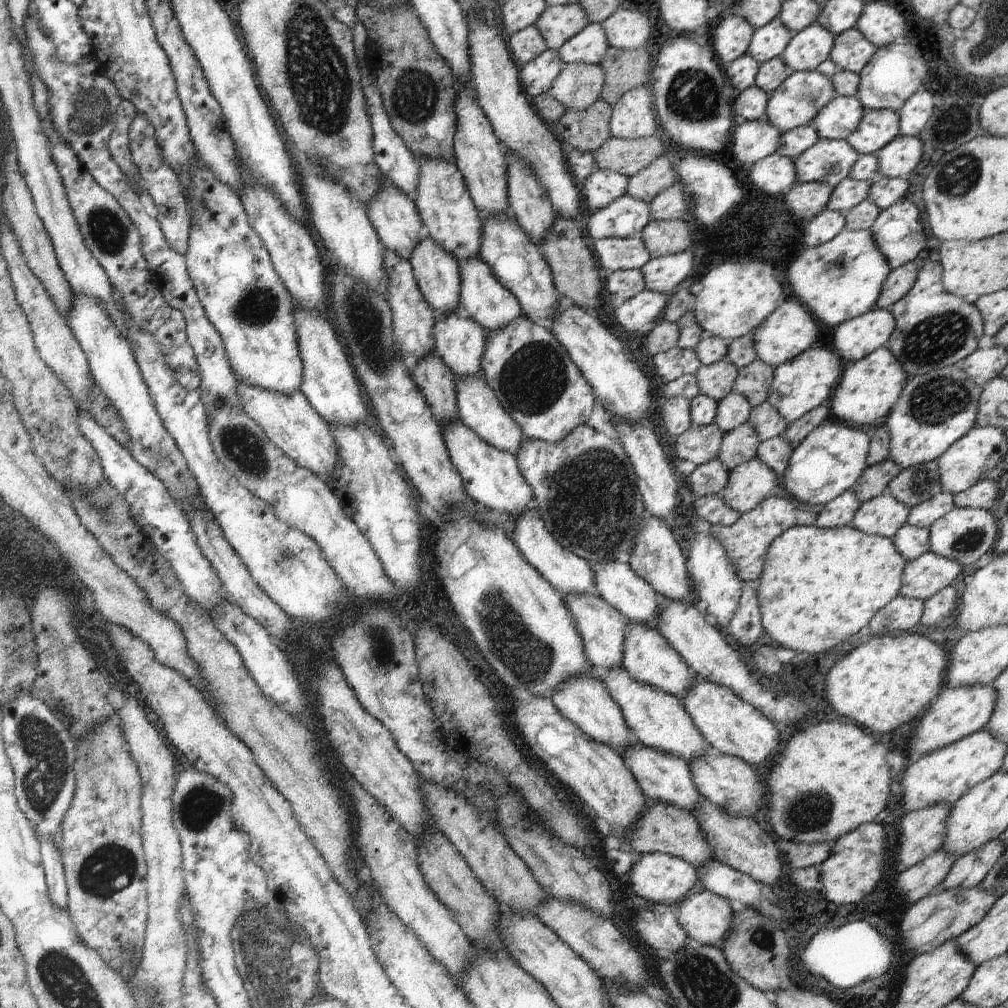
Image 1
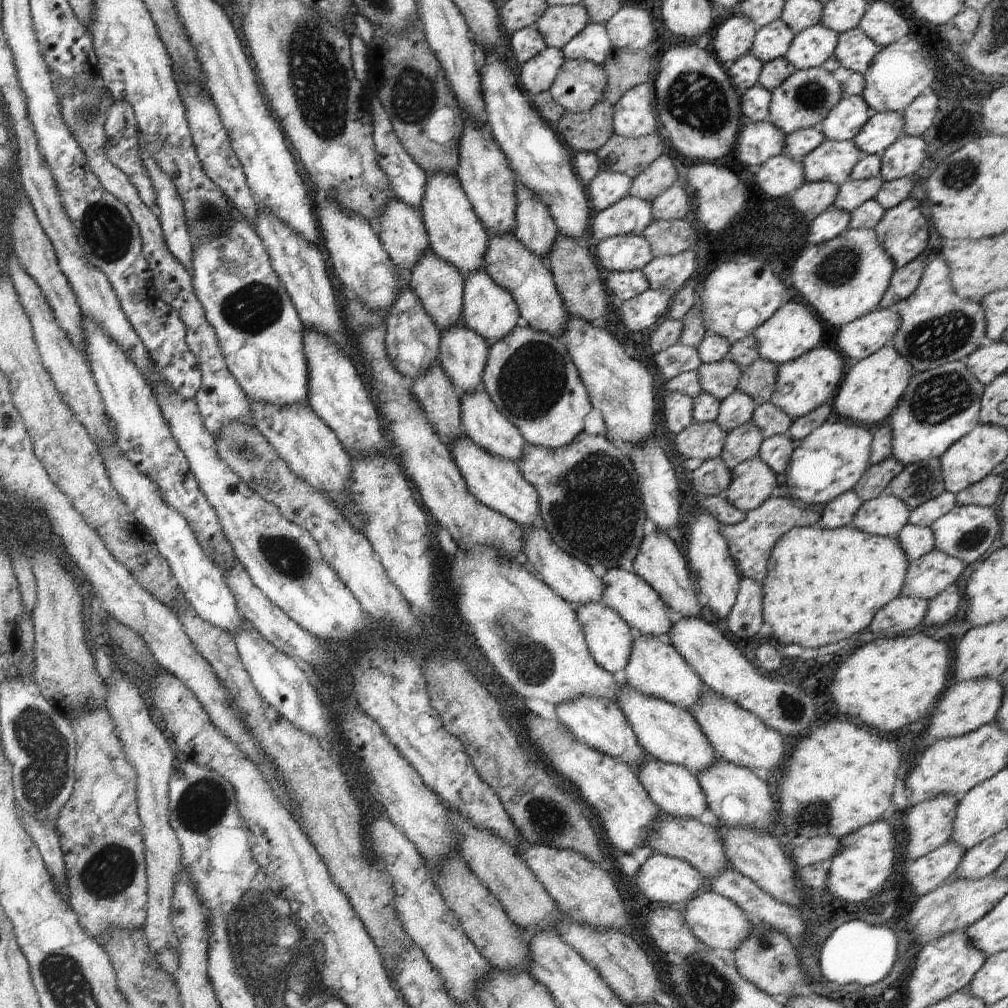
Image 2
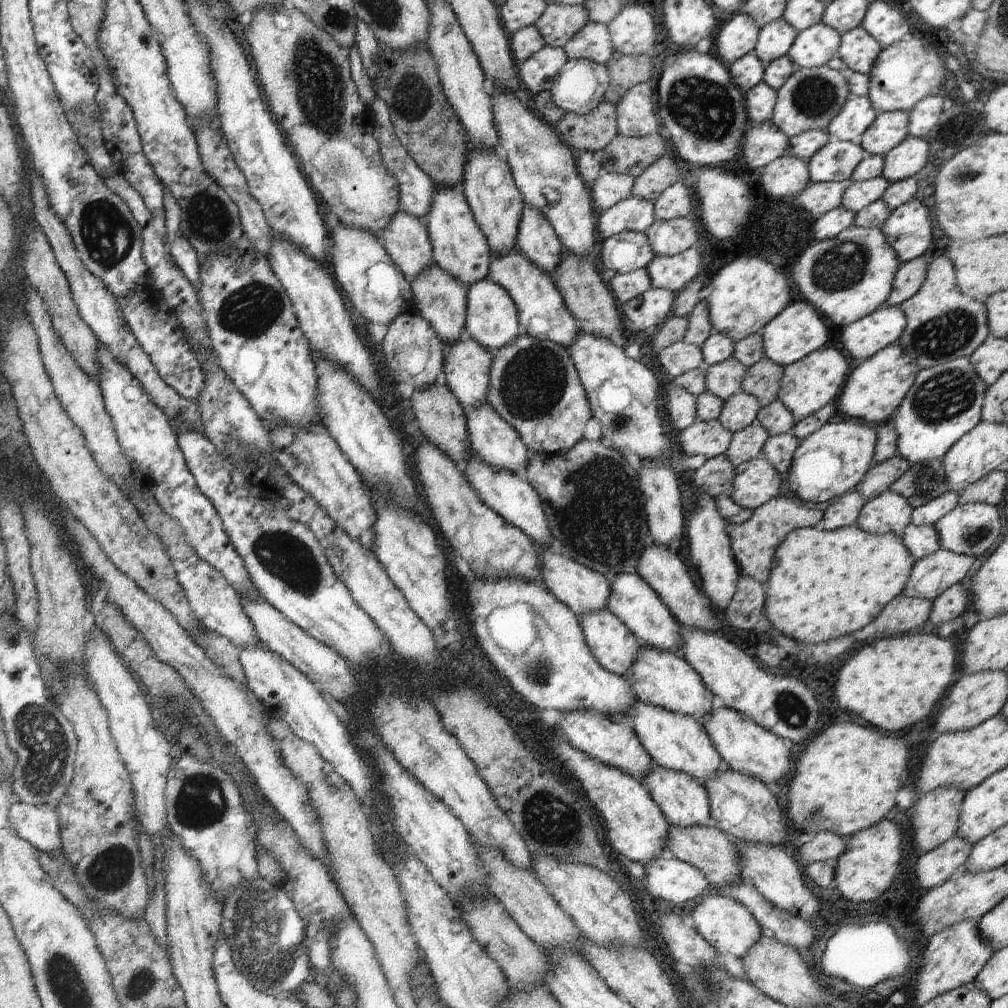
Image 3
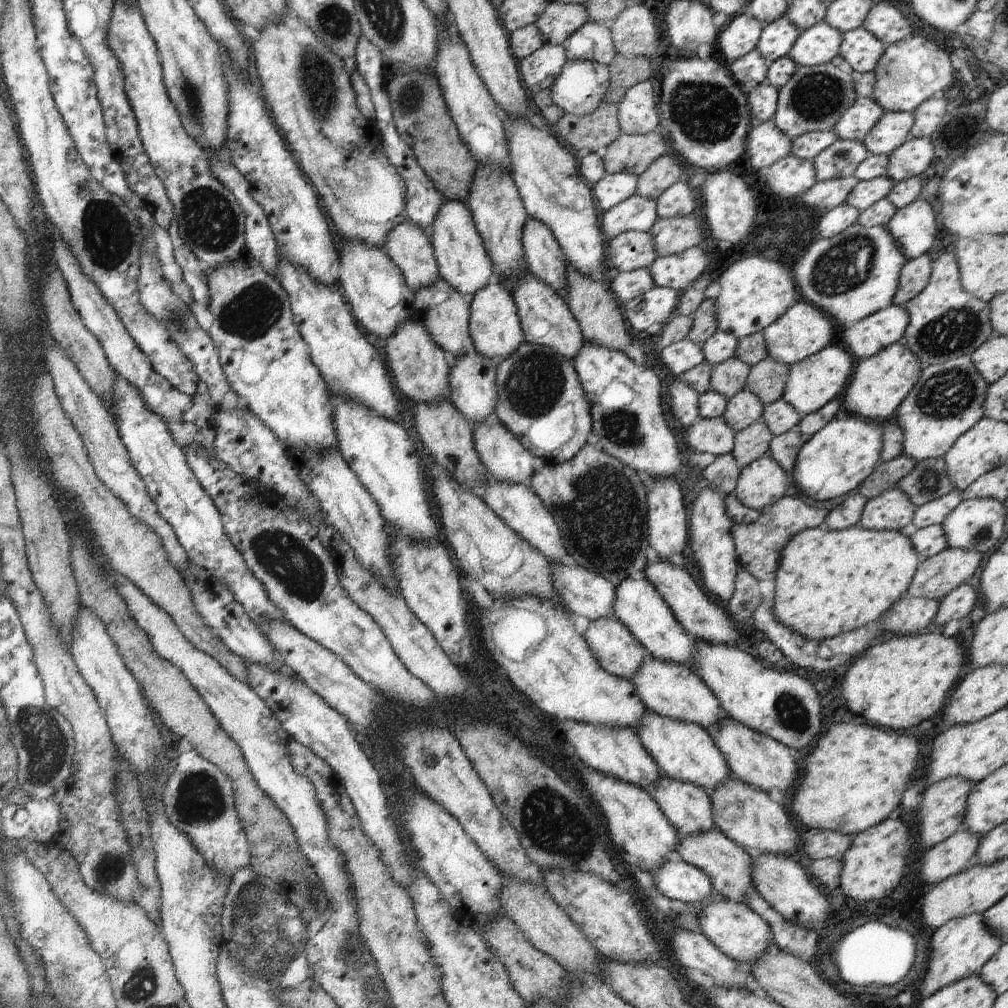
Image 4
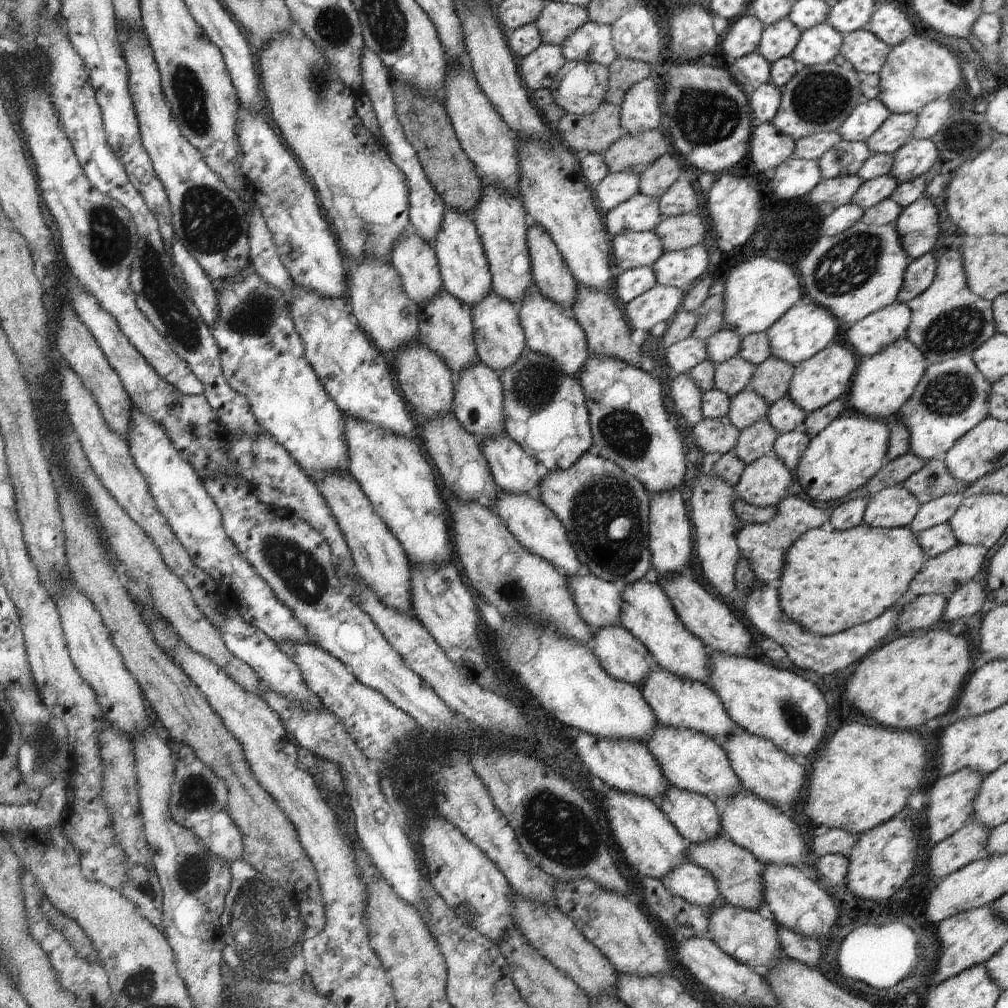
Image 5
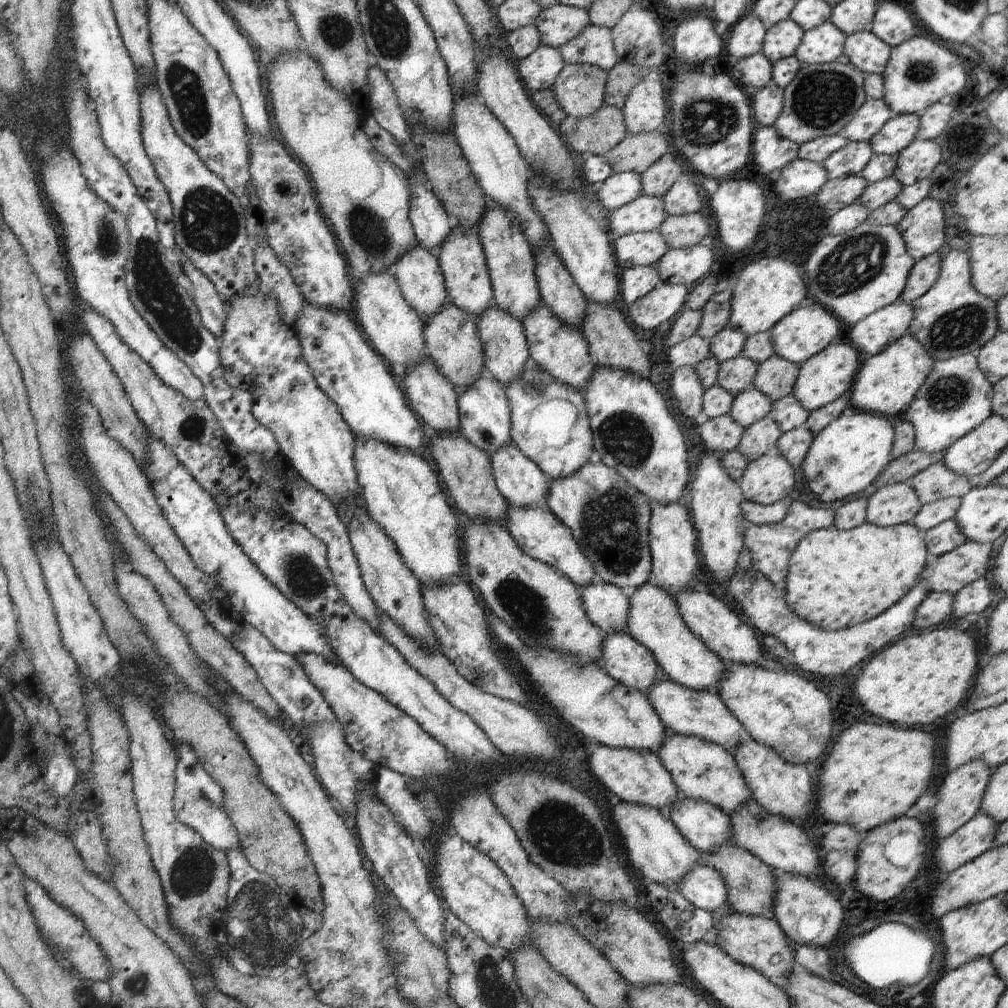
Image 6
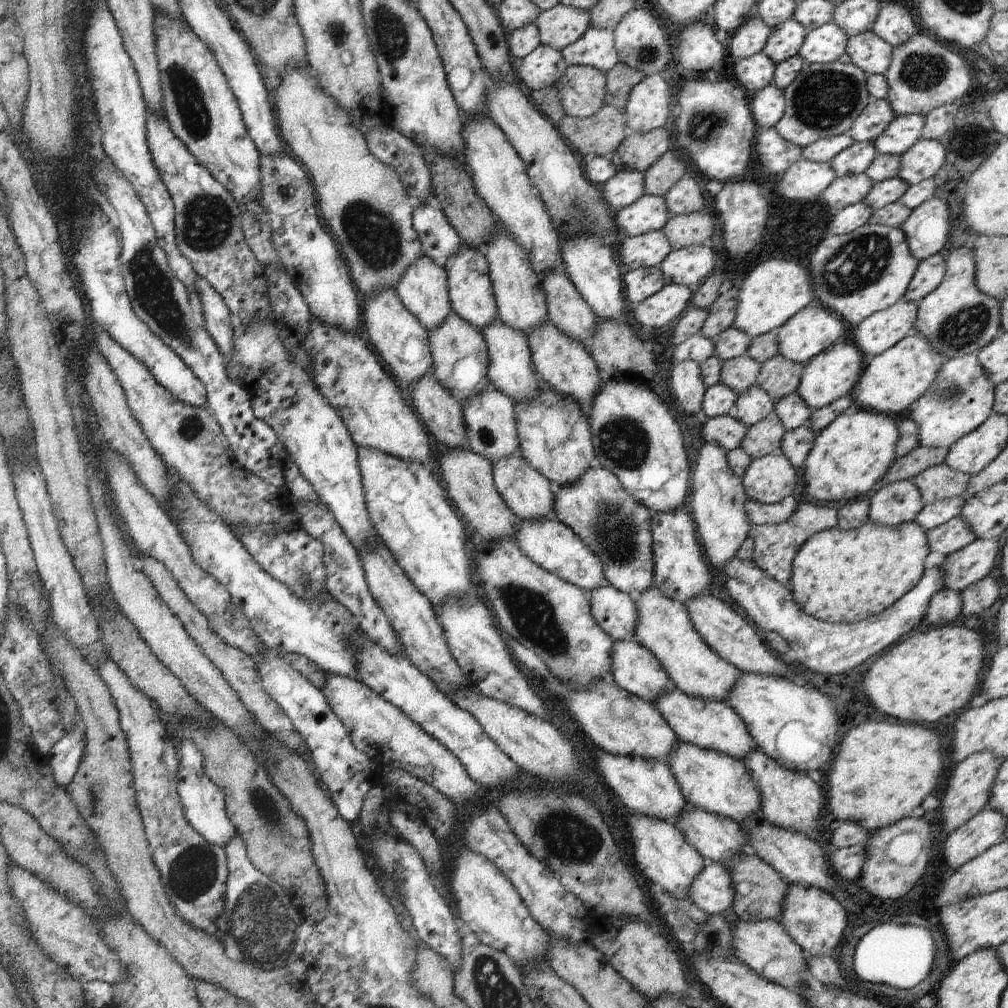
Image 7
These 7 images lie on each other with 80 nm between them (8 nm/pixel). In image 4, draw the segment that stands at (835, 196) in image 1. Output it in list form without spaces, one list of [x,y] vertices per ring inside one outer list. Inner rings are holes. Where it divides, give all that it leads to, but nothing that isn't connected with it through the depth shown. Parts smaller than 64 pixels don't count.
[[[888,176],[858,181],[850,194],[847,194],[845,203],[859,211],[866,210],[875,202],[882,200],[890,192],[894,183]]]

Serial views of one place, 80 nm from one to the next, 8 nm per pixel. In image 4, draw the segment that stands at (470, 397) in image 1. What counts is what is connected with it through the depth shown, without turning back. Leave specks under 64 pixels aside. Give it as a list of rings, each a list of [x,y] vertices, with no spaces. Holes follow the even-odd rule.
[[[486,418],[478,424],[472,424],[472,440],[474,440],[474,446],[478,454],[480,454],[480,460],[484,463],[484,466],[493,474],[497,479],[497,482],[506,482],[506,484],[523,484],[529,486],[530,478],[534,478],[534,455],[530,454],[517,438],[514,438],[514,434],[510,432],[501,422],[496,422],[492,418]]]

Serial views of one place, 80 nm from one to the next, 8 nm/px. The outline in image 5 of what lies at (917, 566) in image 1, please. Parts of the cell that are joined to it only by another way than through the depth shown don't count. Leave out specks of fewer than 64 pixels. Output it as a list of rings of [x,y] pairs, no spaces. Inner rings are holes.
[[[958,544],[944,554],[927,558],[926,562],[922,564],[922,569],[914,576],[909,592],[916,594],[916,597],[938,594],[946,599],[950,598],[962,586],[965,586],[969,581],[973,581],[974,576],[980,572],[988,551],[981,545]]]

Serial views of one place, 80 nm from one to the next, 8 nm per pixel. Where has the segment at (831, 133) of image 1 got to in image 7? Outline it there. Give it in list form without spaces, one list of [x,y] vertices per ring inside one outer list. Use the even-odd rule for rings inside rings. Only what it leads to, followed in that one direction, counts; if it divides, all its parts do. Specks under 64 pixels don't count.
[[[873,99],[856,118],[850,130],[843,134],[849,135],[855,142],[874,142],[896,118],[888,99]]]

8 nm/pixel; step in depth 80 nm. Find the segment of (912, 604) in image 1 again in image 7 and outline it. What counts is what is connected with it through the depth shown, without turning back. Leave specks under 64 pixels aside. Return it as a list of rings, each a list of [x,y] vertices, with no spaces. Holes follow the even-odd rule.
[[[942,589],[930,600],[930,606],[922,622],[933,624],[934,627],[948,625],[948,622],[954,622],[960,614],[962,614],[962,594]]]

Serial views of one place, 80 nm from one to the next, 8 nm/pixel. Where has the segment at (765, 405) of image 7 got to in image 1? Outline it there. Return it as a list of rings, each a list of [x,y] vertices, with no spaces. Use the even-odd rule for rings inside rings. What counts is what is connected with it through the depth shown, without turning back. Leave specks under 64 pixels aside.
[[[732,392],[718,402],[715,423],[726,434],[736,426],[749,422],[751,410],[750,402],[742,394]]]

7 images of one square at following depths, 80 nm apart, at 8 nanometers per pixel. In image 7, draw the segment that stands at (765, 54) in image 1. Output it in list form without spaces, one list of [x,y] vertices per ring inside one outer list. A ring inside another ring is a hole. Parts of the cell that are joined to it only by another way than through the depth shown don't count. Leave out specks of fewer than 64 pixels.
[[[790,19],[772,29],[763,54],[778,65],[799,55],[806,36],[807,33],[802,24],[795,19]]]

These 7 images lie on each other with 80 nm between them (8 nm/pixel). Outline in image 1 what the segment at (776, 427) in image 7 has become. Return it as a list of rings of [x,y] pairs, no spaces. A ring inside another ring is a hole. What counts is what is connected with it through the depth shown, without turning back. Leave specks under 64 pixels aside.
[[[749,422],[736,426],[726,433],[717,460],[728,470],[757,457],[758,439],[756,430]]]

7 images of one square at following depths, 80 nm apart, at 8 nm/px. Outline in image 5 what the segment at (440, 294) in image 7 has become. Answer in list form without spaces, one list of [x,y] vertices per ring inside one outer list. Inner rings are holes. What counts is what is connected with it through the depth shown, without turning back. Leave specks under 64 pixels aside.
[[[416,233],[394,242],[390,264],[402,280],[402,290],[414,304],[422,306],[442,292],[435,251]]]

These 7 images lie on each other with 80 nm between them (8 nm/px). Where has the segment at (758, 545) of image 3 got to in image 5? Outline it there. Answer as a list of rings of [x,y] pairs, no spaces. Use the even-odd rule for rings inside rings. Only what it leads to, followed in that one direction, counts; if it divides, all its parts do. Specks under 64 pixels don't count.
[[[790,496],[778,502],[775,508],[776,518],[774,520],[768,520],[764,524],[745,524],[736,536],[741,557],[748,560],[755,577],[762,583],[768,584],[782,578],[786,552],[790,550],[790,546],[808,530],[827,527],[833,511],[828,508],[820,510],[812,503],[808,504],[808,501]]]

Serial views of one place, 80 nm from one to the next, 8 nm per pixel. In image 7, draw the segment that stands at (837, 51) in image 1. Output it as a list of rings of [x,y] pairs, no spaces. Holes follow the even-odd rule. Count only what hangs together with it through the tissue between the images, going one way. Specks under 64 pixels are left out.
[[[873,31],[850,37],[846,48],[853,66],[869,75],[885,75],[890,68],[893,53],[894,48]]]

